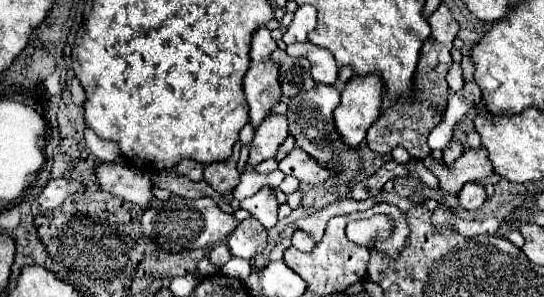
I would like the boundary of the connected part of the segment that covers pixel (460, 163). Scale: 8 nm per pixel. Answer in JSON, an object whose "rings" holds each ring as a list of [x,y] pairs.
{"rings":[[[484,146],[466,150],[464,156],[460,156],[450,166],[446,166],[442,160],[436,160],[432,156],[424,158],[422,164],[432,174],[436,174],[436,178],[440,180],[440,188],[452,196],[456,196],[466,182],[482,182],[494,174],[494,168],[488,160],[488,150]]]}

